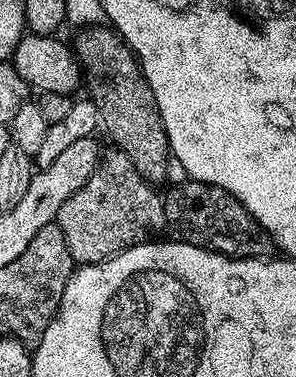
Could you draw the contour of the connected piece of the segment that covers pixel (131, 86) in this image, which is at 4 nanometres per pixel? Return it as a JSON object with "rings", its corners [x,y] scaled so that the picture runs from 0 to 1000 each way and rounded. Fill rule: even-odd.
{"rings":[[[294,66],[250,90],[247,133],[287,202],[287,241],[294,231],[291,249],[328,279],[345,334],[355,347],[361,337],[378,374],[443,424],[473,469],[514,491],[537,491],[564,464],[564,422],[571,432],[581,419],[578,387],[517,236],[503,236],[456,138],[399,82],[361,66]]]}

